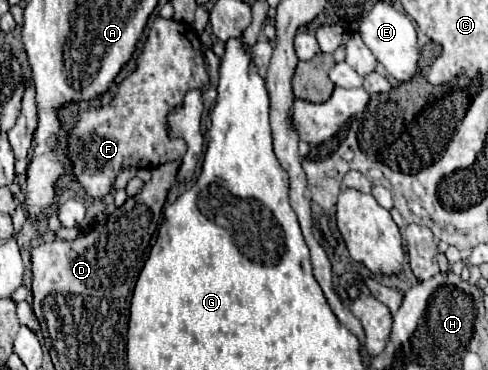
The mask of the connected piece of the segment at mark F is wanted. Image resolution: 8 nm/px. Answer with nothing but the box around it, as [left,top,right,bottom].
[69,17,209,197]

